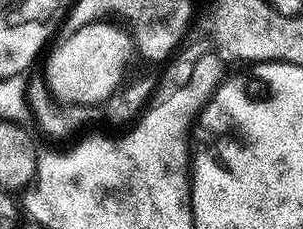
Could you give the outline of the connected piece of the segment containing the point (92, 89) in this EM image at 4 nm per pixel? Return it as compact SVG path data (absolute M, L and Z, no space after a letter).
M104 21L85 25L63 38L67 39L50 48L51 56L47 59L45 78L51 98L58 103L76 103L81 107L101 105L124 82L127 62L131 55L133 59L131 36L122 26Z

